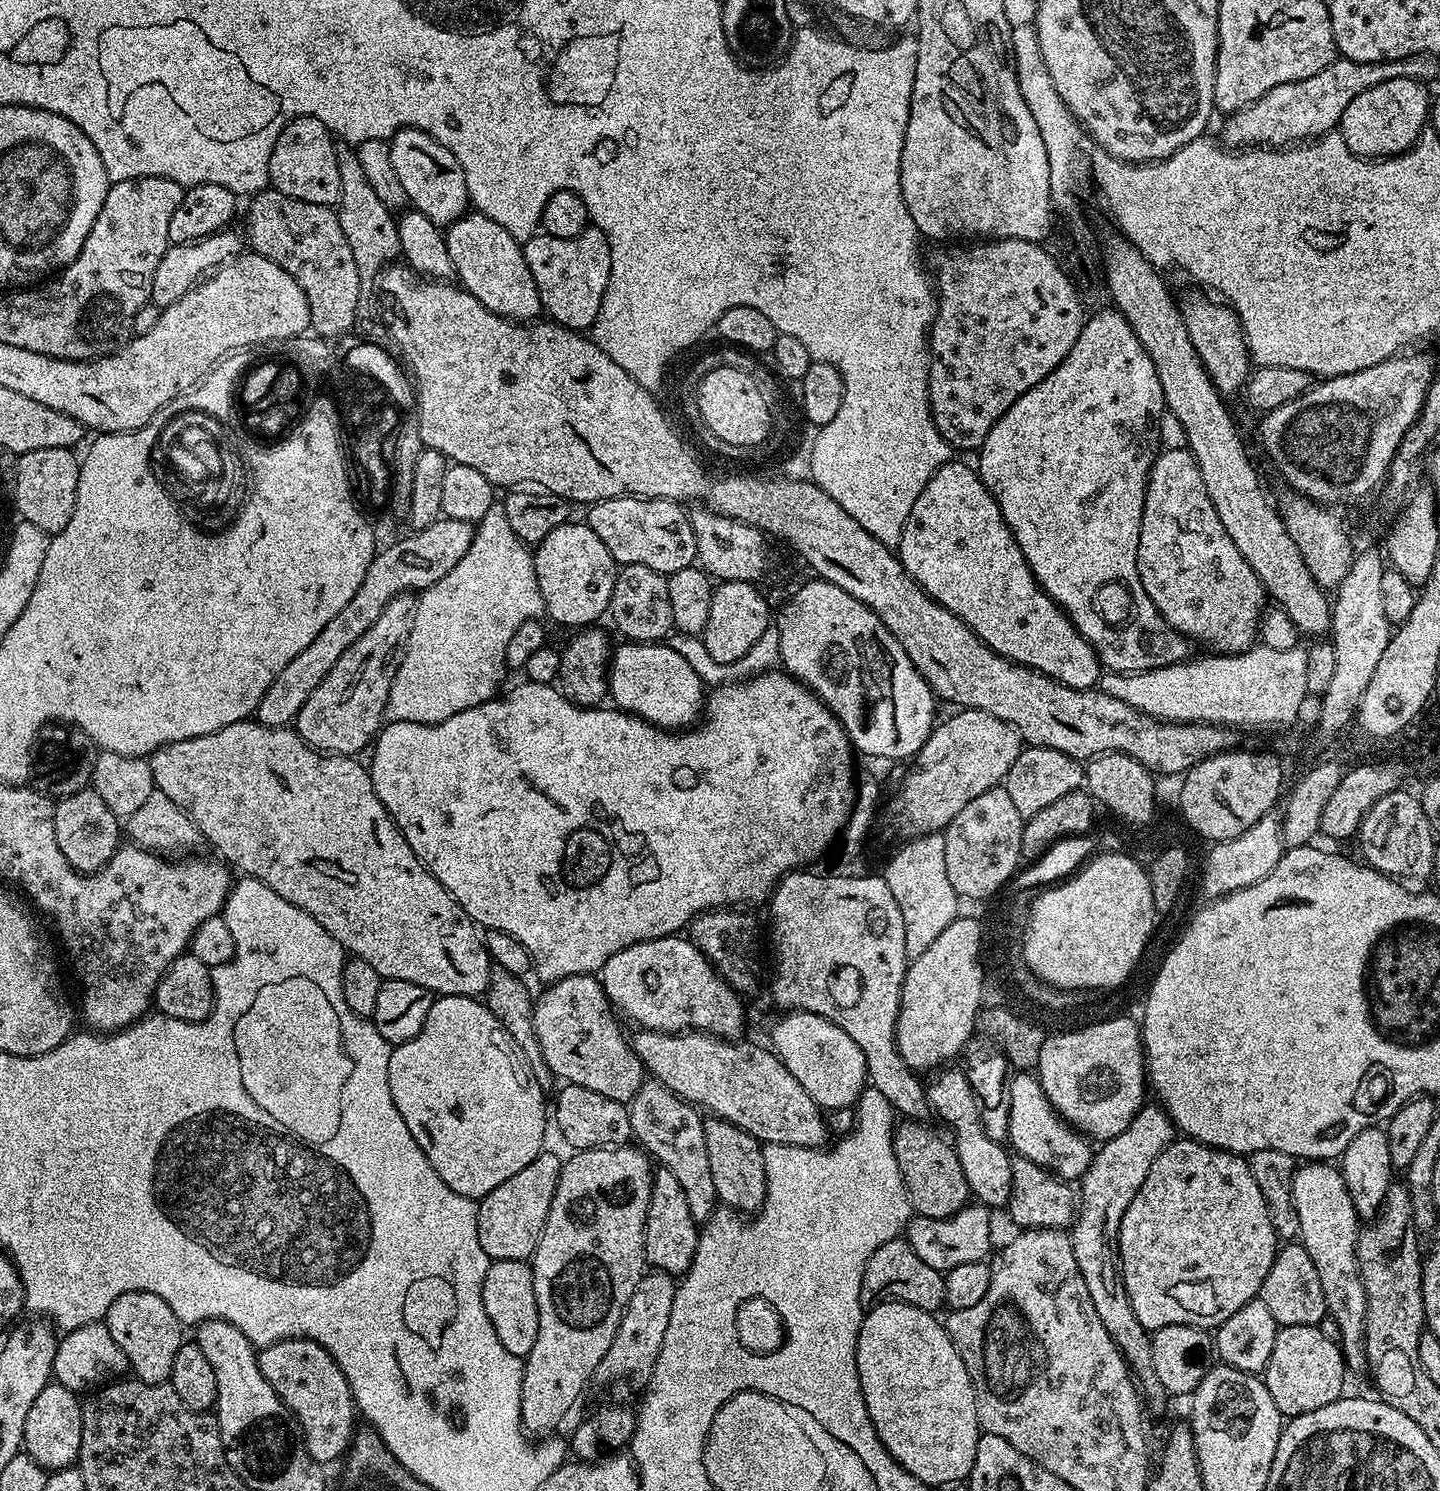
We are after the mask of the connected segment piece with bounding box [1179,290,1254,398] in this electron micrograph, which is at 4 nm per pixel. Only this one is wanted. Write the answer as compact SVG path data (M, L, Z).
M1200 290L1192 291L1196 292L1179 301L1180 310L1184 313L1186 330L1190 334L1190 342L1194 342L1194 350L1198 350L1198 358L1208 371L1213 386L1220 391L1221 396L1231 398L1235 392L1237 395L1243 389L1244 383L1248 380L1248 373L1254 367L1240 320L1236 311L1227 303L1212 304L1211 295Z

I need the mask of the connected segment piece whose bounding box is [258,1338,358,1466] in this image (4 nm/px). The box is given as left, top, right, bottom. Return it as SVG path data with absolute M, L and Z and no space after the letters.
M289 1338L277 1340L276 1343L259 1349L258 1359L262 1378L274 1386L278 1398L292 1411L300 1432L304 1435L304 1444L308 1453L322 1466L328 1466L331 1460L336 1460L349 1451L352 1443L352 1434L358 1424L358 1409L352 1398L352 1391L346 1382L346 1374L334 1362L332 1355L326 1351L317 1340L306 1340L303 1338Z

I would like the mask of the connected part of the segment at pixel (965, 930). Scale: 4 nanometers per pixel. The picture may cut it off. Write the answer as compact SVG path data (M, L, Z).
M961 915L909 963L901 988L896 1048L906 1066L917 1073L923 1074L927 1068L936 1070L945 1062L955 1061L952 1059L956 1055L959 1057L973 1039L977 1017L985 1003L986 968L984 964L984 968L980 965L983 940L985 943L986 932L980 929L979 922Z

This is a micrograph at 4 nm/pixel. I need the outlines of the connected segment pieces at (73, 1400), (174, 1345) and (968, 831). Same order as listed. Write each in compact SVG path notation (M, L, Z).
M57 1382L48 1383L42 1394L34 1398L30 1414L26 1414L23 1451L27 1452L30 1458L34 1458L38 1466L53 1470L52 1468L68 1468L76 1464L76 1456L80 1453L82 1442L81 1403L81 1397L77 1393Z
M124 1292L110 1306L106 1323L111 1337L128 1359L128 1367L135 1379L147 1384L162 1384L171 1377L174 1354L178 1354L182 1337L180 1319L153 1292Z
M1003 786L978 795L955 815L942 835L946 842L946 874L958 896L966 900L982 900L994 895L1013 879L1019 869L1018 864L1022 862L1024 821Z

